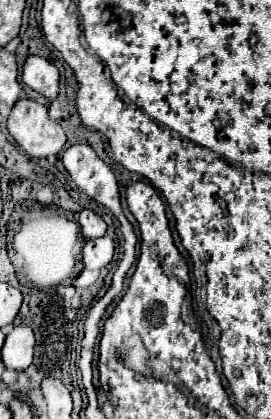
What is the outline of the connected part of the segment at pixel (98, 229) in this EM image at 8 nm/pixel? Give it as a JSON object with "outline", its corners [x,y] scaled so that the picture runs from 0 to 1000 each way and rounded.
{"outline":[[[306,499],[284,518],[284,532],[299,537],[299,556],[321,570],[358,570],[358,566],[387,561],[387,547],[395,547],[387,527],[336,499]]]}

